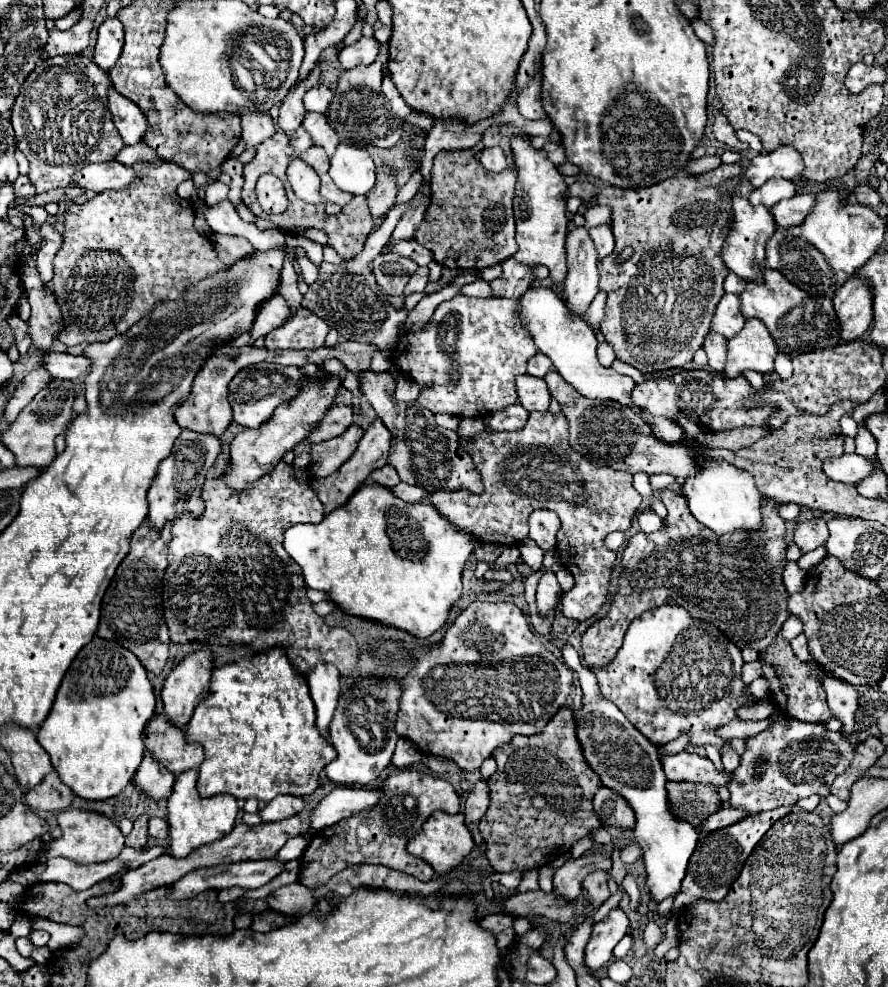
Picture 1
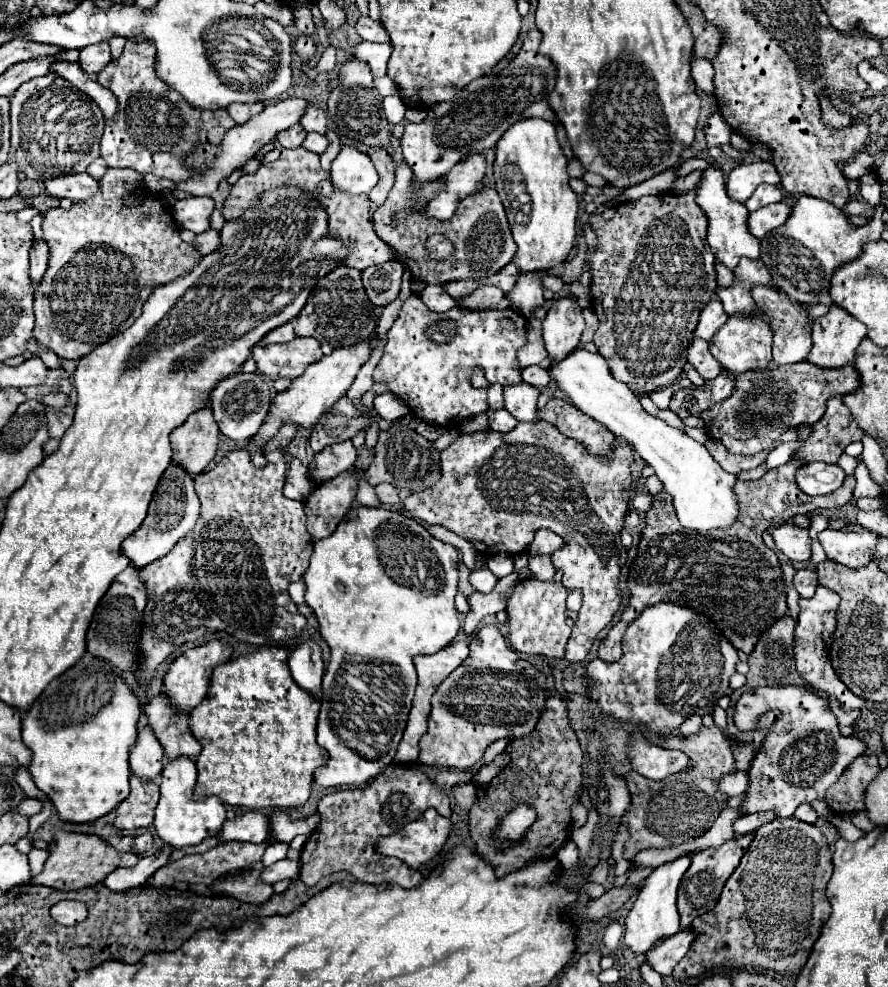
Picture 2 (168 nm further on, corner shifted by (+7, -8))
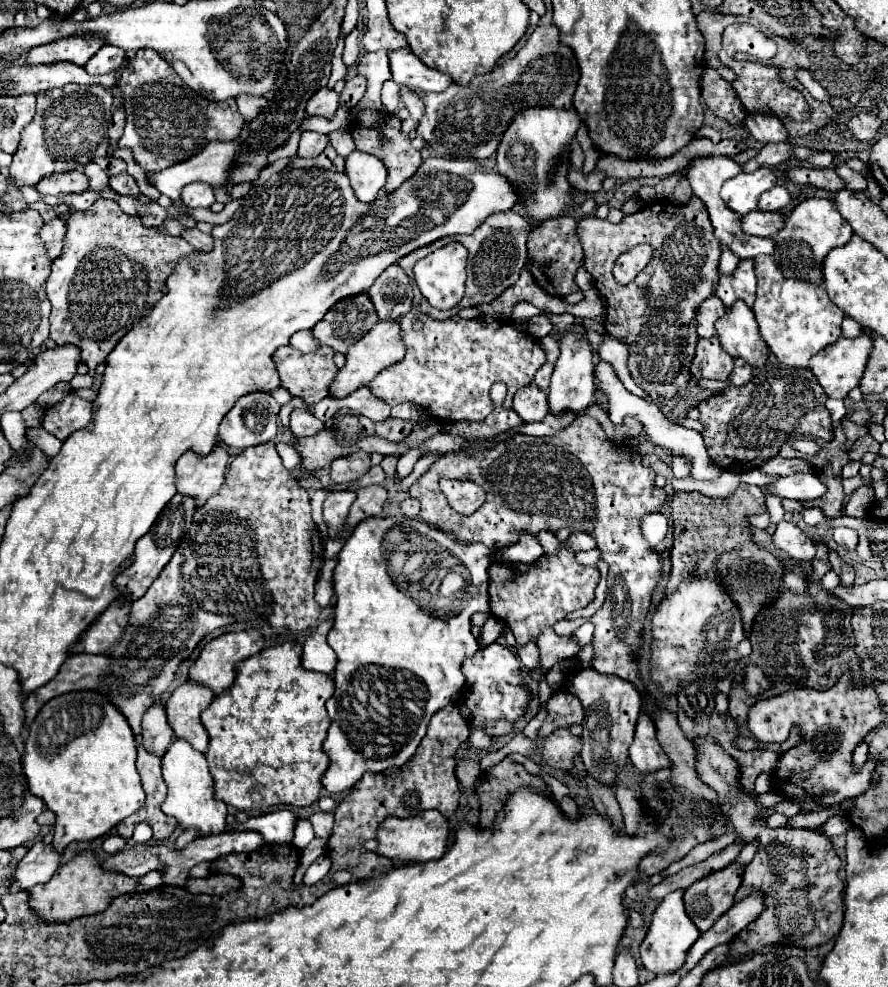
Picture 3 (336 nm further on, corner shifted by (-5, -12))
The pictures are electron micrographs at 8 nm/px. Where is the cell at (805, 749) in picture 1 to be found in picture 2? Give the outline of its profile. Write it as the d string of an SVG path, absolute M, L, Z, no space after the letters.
M789 685L791 711L775 723L767 735L763 747L757 751L749 775L749 789L741 809L747 813L775 811L779 817L793 817L801 803L823 799L825 791L841 777L849 763L867 751L867 745L855 737L843 737L839 733L839 721L833 715L829 701L815 695L809 687Z

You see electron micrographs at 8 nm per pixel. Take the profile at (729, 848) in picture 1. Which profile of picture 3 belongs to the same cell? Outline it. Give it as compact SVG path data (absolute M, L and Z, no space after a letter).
M739 863L727 865L701 877L685 891L685 911L699 931L707 931L733 905L733 895L741 885L743 869Z

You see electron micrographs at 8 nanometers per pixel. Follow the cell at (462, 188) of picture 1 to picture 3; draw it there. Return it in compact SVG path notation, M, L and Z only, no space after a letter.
M511 209L511 211L501 211L501 213L489 215L471 235L451 235L451 237L443 237L439 241L429 243L427 247L419 247L413 253L407 253L407 257L401 257L397 261L397 265L403 267L409 277L413 277L413 265L421 257L425 257L427 253L435 251L439 245L445 245L449 241L459 241L459 243L463 243L469 249L467 287L465 287L465 295L463 295L461 303L455 305L455 309L433 313L433 305L429 305L427 299L421 297L419 287L413 285L413 291L417 291L415 297L413 297L413 309L419 309L419 311L423 311L427 315L433 315L435 319L441 319L441 317L457 315L457 311L463 309L463 307L475 307L479 303L491 303L495 297L499 297L499 293L503 293L503 289L511 287L519 279L519 273L521 273L523 265L527 263L527 239L529 239L529 233L531 233L531 225L519 213L515 213Z

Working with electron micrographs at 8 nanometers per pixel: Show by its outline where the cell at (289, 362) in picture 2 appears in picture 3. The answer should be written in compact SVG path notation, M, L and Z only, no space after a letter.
M287 345L273 353L273 361L283 387L291 395L299 395L307 403L317 403L327 397L329 383L337 373L333 355L335 351L331 347L321 347L305 355Z

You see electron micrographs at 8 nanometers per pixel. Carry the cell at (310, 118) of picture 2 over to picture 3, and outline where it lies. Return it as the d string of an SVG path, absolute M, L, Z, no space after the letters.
M321 87L307 103L307 113L309 115L319 115L325 119L331 119L337 111L339 103L337 103L337 93L333 89Z

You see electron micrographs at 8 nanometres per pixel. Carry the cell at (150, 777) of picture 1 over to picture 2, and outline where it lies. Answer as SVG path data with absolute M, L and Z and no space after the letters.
M149 725L139 727L135 745L129 751L129 765L131 773L145 779L145 781L159 781L163 771L163 747L159 745L155 733L151 733Z

